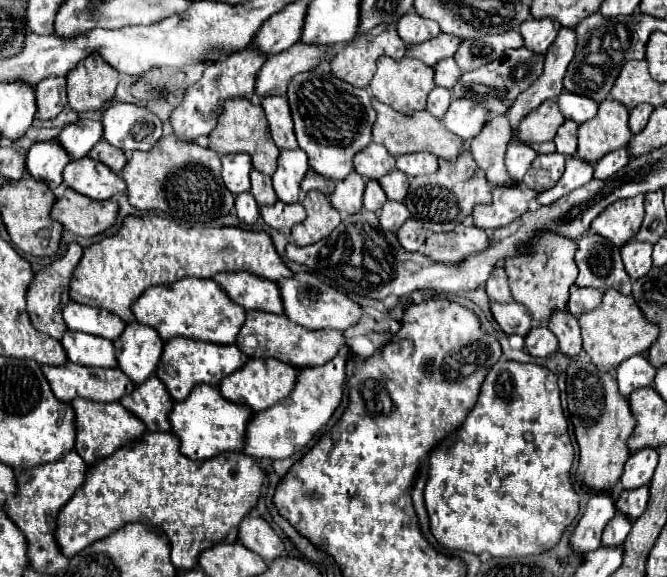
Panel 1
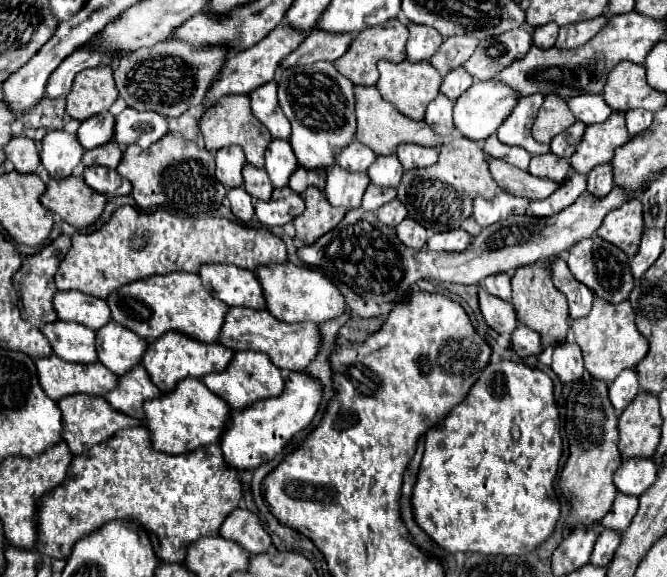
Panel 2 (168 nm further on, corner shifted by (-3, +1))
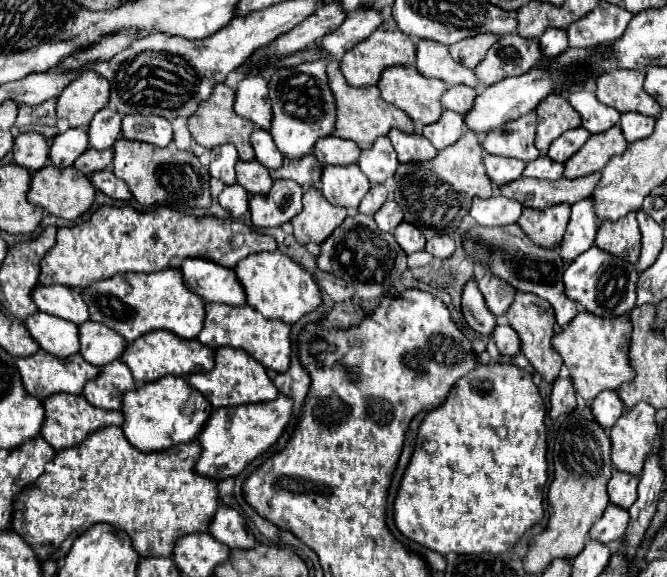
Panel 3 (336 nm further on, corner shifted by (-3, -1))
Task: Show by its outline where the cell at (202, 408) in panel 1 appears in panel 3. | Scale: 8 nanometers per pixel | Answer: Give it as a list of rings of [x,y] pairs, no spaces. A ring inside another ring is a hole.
[[[166,375],[154,383],[146,383],[122,395],[122,415],[124,423],[120,425],[126,439],[140,451],[162,451],[174,443],[190,443],[202,431],[202,425],[210,417],[210,403],[192,391],[184,377]]]

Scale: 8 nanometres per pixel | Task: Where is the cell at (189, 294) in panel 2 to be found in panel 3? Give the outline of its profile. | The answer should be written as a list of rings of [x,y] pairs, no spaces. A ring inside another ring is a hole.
[[[178,269],[114,275],[112,279],[90,283],[80,291],[80,295],[88,305],[90,319],[104,323],[128,343],[156,329],[172,331],[182,339],[194,339],[198,337],[198,331],[202,331],[202,299],[184,287],[182,273]]]

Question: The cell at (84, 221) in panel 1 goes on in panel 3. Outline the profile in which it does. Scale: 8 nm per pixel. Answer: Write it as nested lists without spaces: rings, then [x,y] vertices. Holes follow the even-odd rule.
[[[46,165],[32,175],[30,189],[28,189],[28,201],[44,207],[48,213],[52,213],[56,217],[62,217],[66,221],[74,221],[76,217],[80,217],[82,213],[86,213],[90,209],[90,205],[94,201],[94,187],[86,179],[86,175],[82,175],[74,167],[60,169],[56,165]]]

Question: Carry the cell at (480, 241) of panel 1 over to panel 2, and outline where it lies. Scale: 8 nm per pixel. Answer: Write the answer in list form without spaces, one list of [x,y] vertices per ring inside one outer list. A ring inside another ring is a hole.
[[[452,229],[446,233],[436,233],[428,239],[426,247],[430,251],[464,251],[472,243],[472,235],[464,229]]]

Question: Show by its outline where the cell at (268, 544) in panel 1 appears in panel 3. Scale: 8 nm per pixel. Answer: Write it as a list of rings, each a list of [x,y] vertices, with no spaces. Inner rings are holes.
[[[220,505],[218,511],[214,513],[208,533],[216,541],[228,545],[230,549],[250,549],[256,545],[256,539],[246,527],[244,517],[236,509],[230,509],[224,505]]]

